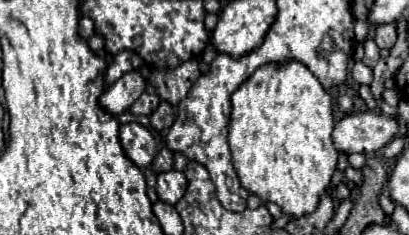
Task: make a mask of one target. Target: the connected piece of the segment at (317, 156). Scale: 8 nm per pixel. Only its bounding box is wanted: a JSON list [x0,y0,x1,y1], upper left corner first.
[228,60,338,218]

